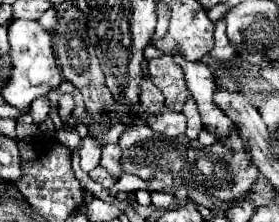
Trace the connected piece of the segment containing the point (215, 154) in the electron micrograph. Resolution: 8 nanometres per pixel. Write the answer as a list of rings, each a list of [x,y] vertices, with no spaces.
[[[145,125],[127,127],[119,141],[123,149],[123,171],[139,175],[147,183],[149,191],[177,191],[185,187],[197,189],[225,203],[243,199],[251,189],[253,181],[257,179],[259,171],[251,163],[247,143],[241,139],[235,127],[237,125],[233,125],[229,133],[229,143],[213,143],[211,147],[203,147],[199,145],[199,141],[193,141],[187,135],[171,139]]]

